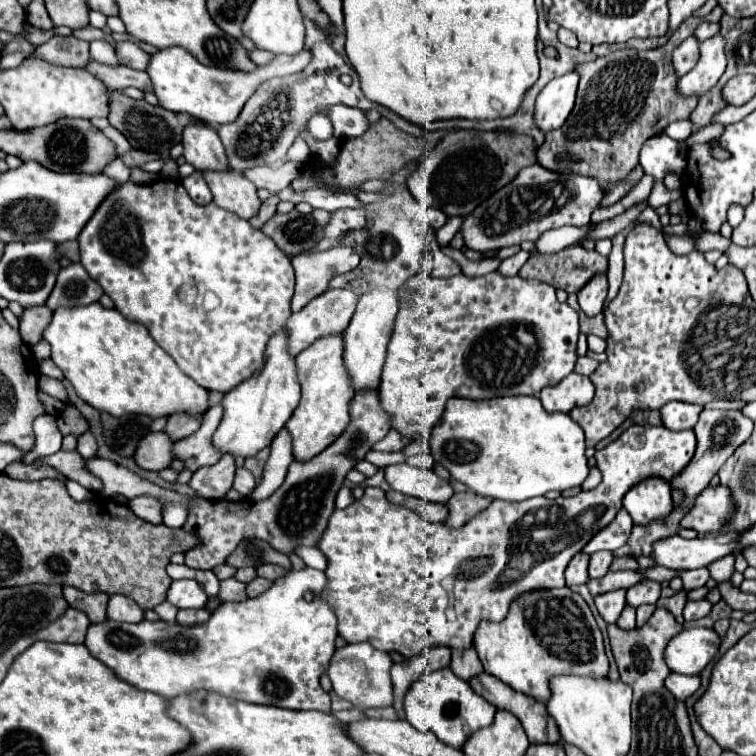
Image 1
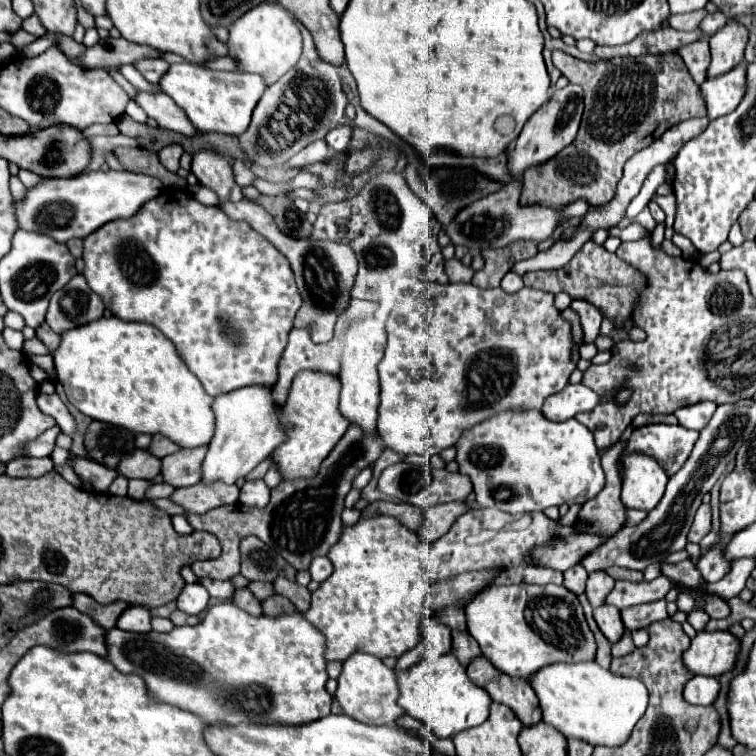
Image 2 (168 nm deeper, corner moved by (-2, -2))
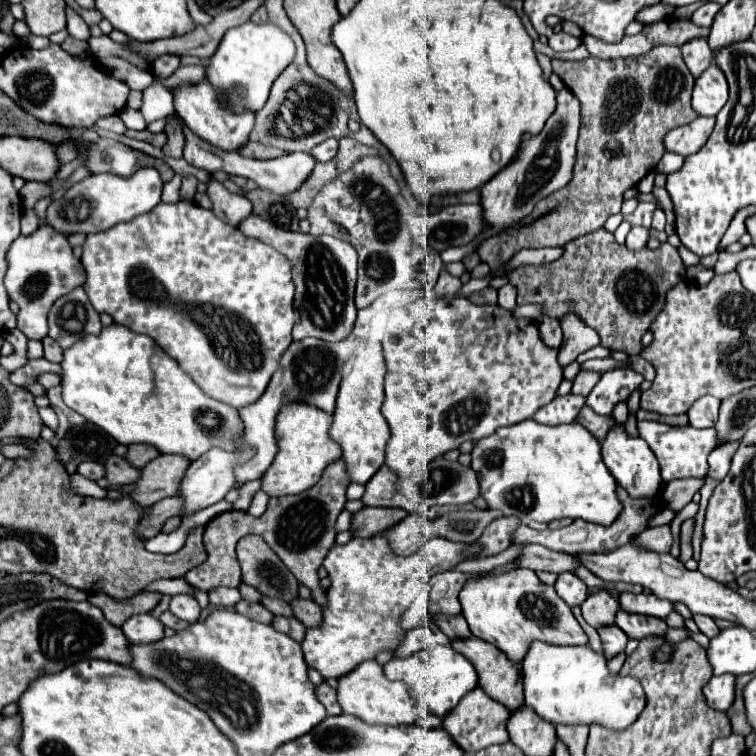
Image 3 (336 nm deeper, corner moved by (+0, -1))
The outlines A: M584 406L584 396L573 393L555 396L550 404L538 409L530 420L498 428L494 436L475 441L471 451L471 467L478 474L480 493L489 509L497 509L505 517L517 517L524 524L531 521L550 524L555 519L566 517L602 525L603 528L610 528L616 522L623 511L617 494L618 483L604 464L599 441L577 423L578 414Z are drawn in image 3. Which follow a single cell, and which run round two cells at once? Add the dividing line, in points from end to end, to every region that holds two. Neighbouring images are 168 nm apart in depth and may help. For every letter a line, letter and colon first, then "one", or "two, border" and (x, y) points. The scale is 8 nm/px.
A: two, border (532, 419), (550, 426), (576, 422)

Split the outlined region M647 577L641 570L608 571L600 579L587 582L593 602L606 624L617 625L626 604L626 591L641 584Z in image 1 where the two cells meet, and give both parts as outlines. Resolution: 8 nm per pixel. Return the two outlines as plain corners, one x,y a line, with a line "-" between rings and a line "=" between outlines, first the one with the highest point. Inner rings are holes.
641,570
608,571
606,576
600,579
590,579
587,587
591,596
596,597
606,592
629,591
634,585
641,584
646,579
647,577
=
626,590
606,592
606,594
593,597
593,602
606,624
617,625
624,607
627,606

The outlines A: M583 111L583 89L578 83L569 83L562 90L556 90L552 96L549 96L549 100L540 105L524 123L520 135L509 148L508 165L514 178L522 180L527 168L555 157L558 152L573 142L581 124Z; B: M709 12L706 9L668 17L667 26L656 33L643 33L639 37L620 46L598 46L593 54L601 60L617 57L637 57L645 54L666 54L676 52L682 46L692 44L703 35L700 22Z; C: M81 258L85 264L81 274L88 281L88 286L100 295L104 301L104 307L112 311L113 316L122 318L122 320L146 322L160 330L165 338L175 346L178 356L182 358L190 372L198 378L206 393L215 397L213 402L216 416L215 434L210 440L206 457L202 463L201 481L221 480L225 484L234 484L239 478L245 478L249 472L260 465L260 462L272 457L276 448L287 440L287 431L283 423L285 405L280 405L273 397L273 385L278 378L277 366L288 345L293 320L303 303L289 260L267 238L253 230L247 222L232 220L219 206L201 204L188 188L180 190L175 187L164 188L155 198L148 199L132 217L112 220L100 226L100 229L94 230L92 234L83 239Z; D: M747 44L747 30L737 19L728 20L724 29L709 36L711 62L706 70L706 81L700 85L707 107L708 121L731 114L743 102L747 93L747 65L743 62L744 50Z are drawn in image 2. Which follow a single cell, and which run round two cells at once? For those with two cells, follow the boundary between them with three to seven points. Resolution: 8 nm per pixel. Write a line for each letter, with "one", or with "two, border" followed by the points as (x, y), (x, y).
A: one
B: two, border (667, 24), (681, 30), (698, 29)
C: two, border (272, 386), (266, 384), (246, 385), (215, 397)
D: two, border (742, 62), (725, 73), (707, 78)

